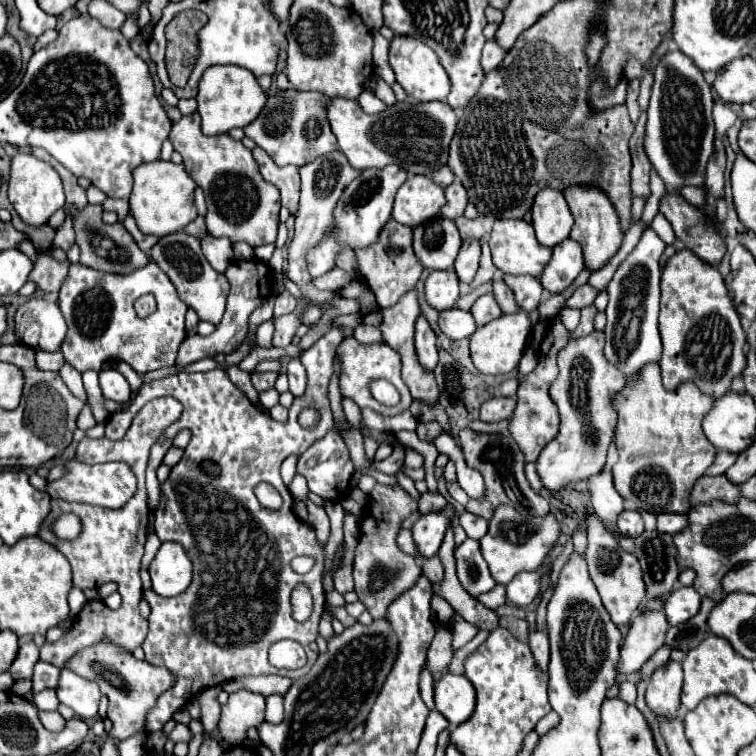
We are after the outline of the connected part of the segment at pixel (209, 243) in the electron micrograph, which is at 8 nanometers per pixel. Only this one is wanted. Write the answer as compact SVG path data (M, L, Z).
M205 236L201 240L201 248L205 258L209 260L209 264L217 270L217 272L225 272L227 266L231 264L233 258L233 250L231 250L231 240L227 238L213 238L213 236Z

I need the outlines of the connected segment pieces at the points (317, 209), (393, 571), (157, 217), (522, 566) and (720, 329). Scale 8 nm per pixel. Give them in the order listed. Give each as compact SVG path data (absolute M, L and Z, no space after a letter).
M331 152L331 154L325 154L325 156L305 164L305 166L301 166L299 174L301 174L301 204L299 204L299 214L295 218L295 234L293 234L293 240L289 242L287 276L301 288L301 292L305 294L305 298L309 302L325 302L325 300L331 300L335 294L333 292L321 292L321 290L313 288L313 284L309 282L311 276L307 272L305 256L311 248L315 248L325 238L325 234L329 234L329 230L333 226L333 210L335 210L343 190L361 172L355 170L353 166L349 166L343 152Z
M377 484L371 494L371 506L367 514L361 518L361 540L355 550L355 564L353 564L353 578L355 578L355 592L359 600L365 604L369 614L373 618L383 618L387 614L389 604L409 590L413 582L423 572L421 566L413 556L407 556L399 550L395 538L401 528L403 518L407 518L411 512L417 510L415 500L401 488L389 488Z
M165 160L145 162L133 170L133 192L129 198L129 208L137 220L137 226L145 234L167 236L179 232L185 224L197 218L197 208L193 202L193 192L197 184L187 174L183 164L173 164Z
M499 506L495 516L489 520L489 532L481 538L481 554L491 570L491 576L499 584L509 584L517 572L523 570L539 570L553 550L561 536L561 526L555 514L547 514L545 518L523 516L511 506Z
M691 250L675 252L661 274L661 312L659 312L659 332L663 338L663 356L661 356L661 372L663 372L663 386L667 390L675 390L679 382L695 382L705 394L713 398L721 398L731 380L741 374L745 368L745 332L739 322L739 314L729 298L725 288L723 276L719 270L701 258L697 258Z

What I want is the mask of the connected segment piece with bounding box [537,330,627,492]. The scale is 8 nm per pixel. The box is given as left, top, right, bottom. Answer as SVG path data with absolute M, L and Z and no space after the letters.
M603 332L569 340L567 346L557 354L559 376L549 388L553 402L561 414L559 436L549 442L537 458L537 474L543 486L551 492L559 492L569 484L587 480L599 474L607 460L607 450L613 442L613 430L617 412L613 410L613 394L625 386L625 376L617 366L607 362L603 356Z

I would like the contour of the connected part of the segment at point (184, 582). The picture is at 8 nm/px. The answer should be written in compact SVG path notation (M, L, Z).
M163 542L155 560L149 566L153 590L159 596L171 598L183 594L191 584L193 566L183 546L177 542Z

